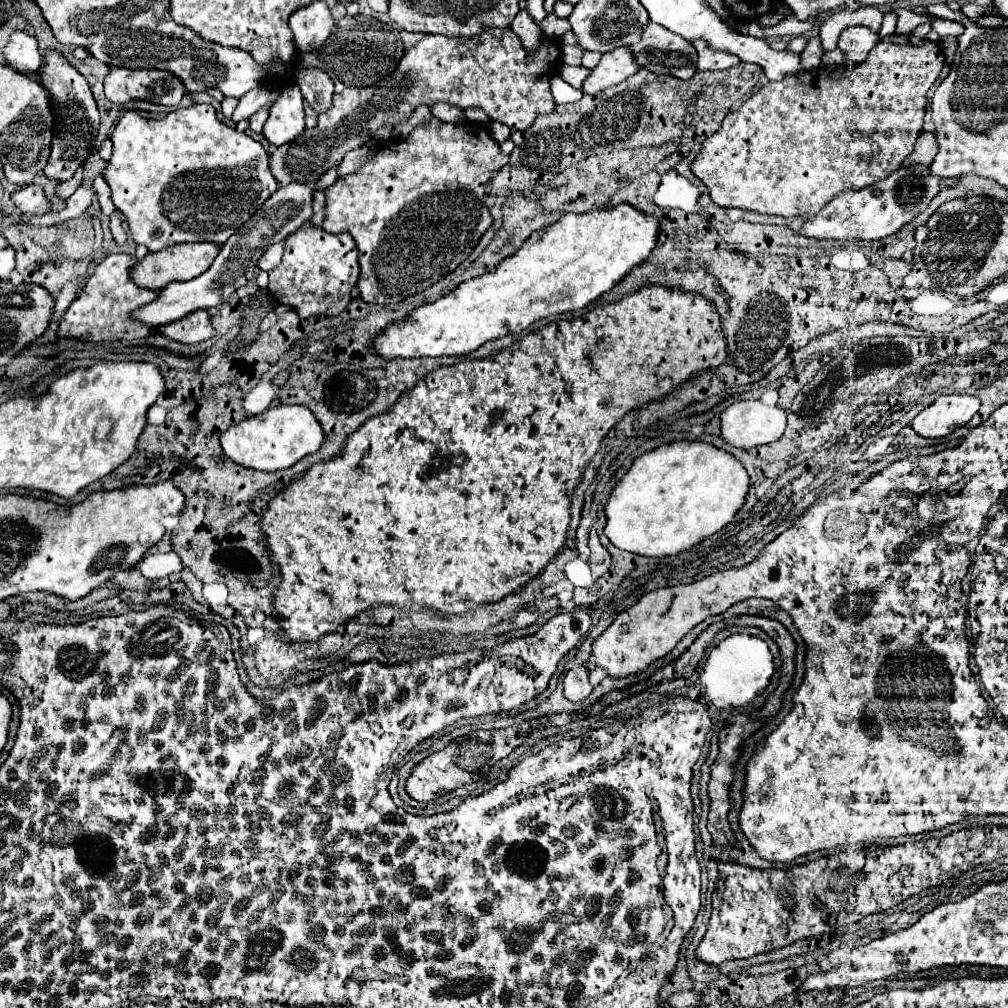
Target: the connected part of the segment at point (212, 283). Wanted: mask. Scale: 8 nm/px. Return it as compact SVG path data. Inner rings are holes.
M291 182L287 186L281 186L275 194L269 196L265 206L261 206L255 212L255 218L245 222L229 240L227 244L219 250L217 258L213 260L211 268L203 272L201 276L189 280L189 282L171 282L167 284L161 292L159 298L141 310L133 314L133 318L149 324L149 326L161 326L167 322L175 322L183 316L187 316L191 310L197 308L211 308L223 304L225 298L229 298L237 288L245 286L253 274L255 274L255 262L263 256L263 252L275 244L283 242L289 234L299 230L303 224L311 222L313 218L313 194L317 188L311 184L301 184L301 182Z

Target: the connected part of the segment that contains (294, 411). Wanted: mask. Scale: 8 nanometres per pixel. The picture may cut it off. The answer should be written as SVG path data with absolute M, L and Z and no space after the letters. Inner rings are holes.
M283 404L269 408L257 416L251 416L243 422L237 422L221 434L221 448L227 454L227 458L245 468L265 472L291 468L307 454L317 452L323 446L323 442L325 432L307 406L283 406Z

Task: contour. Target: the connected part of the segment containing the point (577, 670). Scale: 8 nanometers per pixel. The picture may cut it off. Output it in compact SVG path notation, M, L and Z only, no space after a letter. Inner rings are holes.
M583 664L573 666L565 674L563 684L565 684L565 698L569 698L573 702L579 702L579 700L583 700L583 698L587 698L591 694L591 684L589 684L589 678L587 678L587 668Z

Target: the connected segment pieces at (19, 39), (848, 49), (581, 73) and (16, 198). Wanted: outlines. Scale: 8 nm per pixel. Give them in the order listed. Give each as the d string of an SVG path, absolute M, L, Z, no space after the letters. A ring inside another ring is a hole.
M15 30L5 48L5 60L15 70L37 70L41 66L41 50L37 38L27 30Z
M849 26L839 36L839 48L843 54L849 54L849 60L863 62L866 60L869 50L879 42L879 34L873 30L867 30L867 26Z
M564 64L560 68L562 78L576 89L582 88L582 82L588 77L590 69L582 66L570 66Z
M35 184L23 186L21 190L17 190L11 196L11 200L13 200L13 204L19 212L31 212L31 214L37 214L37 216L53 212L53 206L51 206L49 198L45 196L44 190L35 186Z

